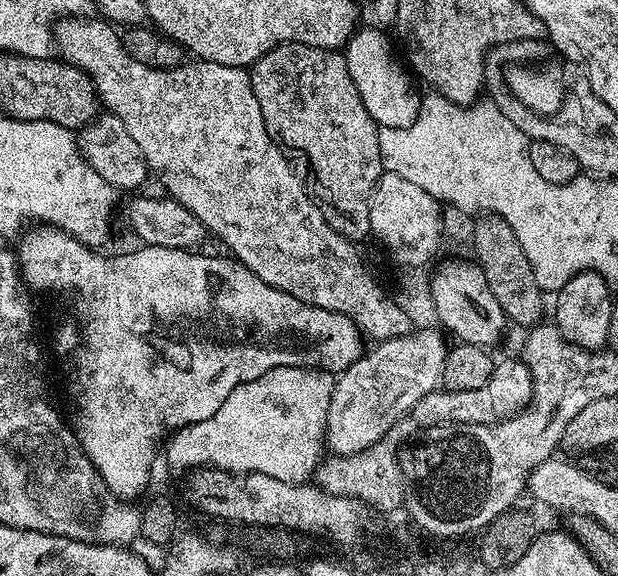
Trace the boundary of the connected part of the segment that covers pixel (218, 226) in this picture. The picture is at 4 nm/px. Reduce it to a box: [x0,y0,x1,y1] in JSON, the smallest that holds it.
[52,18,411,342]

